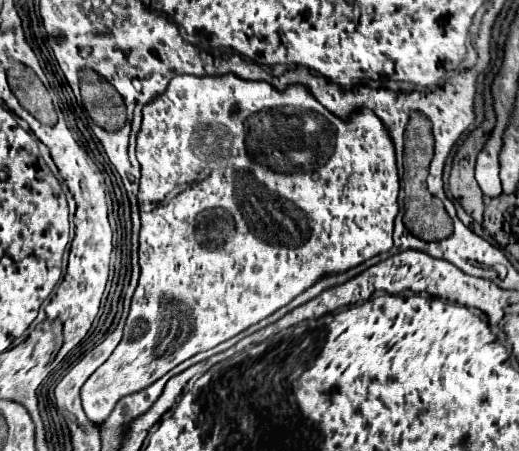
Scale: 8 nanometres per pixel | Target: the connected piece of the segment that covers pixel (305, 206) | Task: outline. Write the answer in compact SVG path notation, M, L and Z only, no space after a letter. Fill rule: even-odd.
M234 73L216 75L216 77L196 77L196 75L176 75L168 89L160 95L156 95L144 109L142 109L142 127L138 131L138 145L136 145L136 157L142 167L140 177L140 193L138 193L138 207L140 207L140 281L132 297L130 313L124 325L124 337L120 345L114 349L114 353L88 377L88 381L82 385L82 407L90 421L102 423L108 419L114 405L126 397L132 395L148 385L152 385L156 379L166 375L170 369L174 369L178 363L190 359L192 355L200 351L208 351L216 347L218 343L242 333L250 325L266 319L280 307L288 305L294 297L298 297L302 291L318 283L322 277L332 273L344 273L366 259L386 253L392 249L392 231L394 231L394 219L398 215L398 193L400 193L400 177L396 169L396 155L394 155L394 141L390 139L390 131L384 127L382 119L374 115L370 109L358 109L350 115L350 119L338 119L332 111L322 107L312 91L302 85L294 83L288 85L284 91L278 91L266 81L246 81L240 79ZM246 149L256 157L258 163L268 165L272 171L278 171L280 175L294 177L294 195L290 199L234 199L234 179L242 167L246 167Z

